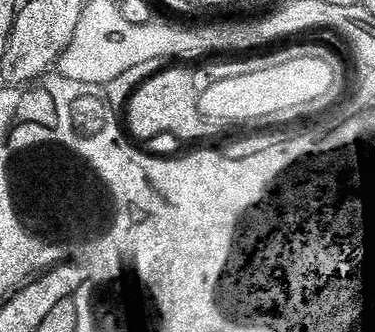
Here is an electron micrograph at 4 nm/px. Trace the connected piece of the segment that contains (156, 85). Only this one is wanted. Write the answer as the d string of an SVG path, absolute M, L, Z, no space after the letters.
M162 68L160 73L156 73L146 85L142 85L129 100L127 129L138 142L173 136L193 143L193 133L197 133L197 117L193 117L193 90L199 85L189 85L188 68L173 68L177 69Z

